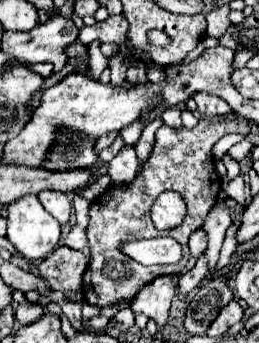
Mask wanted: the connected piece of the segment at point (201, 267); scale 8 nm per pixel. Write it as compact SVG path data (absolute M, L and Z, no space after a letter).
M202 255L202 257L198 257L198 263L196 263L196 267L194 267L192 271L182 273L182 275L178 277L178 281L176 281L176 291L178 291L178 295L186 295L186 293L190 293L192 289L196 289L208 275L210 275L208 259Z

